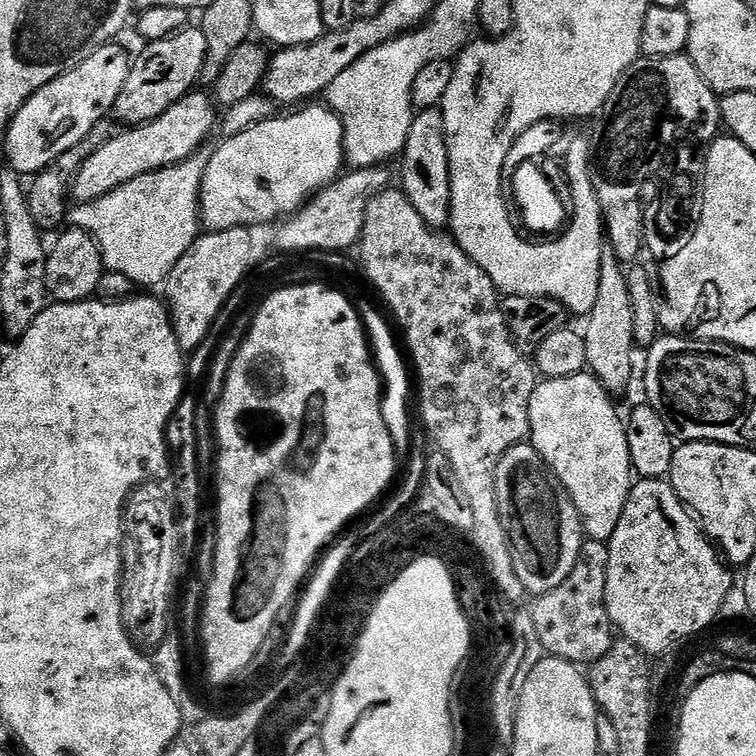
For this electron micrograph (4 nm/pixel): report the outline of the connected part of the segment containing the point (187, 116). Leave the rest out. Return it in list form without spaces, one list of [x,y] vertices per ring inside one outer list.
[[[193,90],[183,96],[178,103],[170,106],[166,114],[154,118],[148,124],[137,124],[125,127],[102,150],[94,150],[90,158],[80,167],[76,181],[72,184],[71,199],[77,205],[89,204],[92,200],[102,198],[120,184],[130,182],[134,178],[142,178],[142,174],[157,172],[175,164],[181,164],[205,147],[208,135],[218,128],[218,111],[213,97],[204,90]]]

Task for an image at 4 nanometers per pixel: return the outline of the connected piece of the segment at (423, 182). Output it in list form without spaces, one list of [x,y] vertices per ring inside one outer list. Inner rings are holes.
[[[422,108],[413,115],[410,138],[399,157],[399,164],[398,184],[406,198],[410,198],[414,210],[422,214],[430,227],[437,230],[447,229],[452,218],[450,154],[446,146],[446,122],[440,108]]]

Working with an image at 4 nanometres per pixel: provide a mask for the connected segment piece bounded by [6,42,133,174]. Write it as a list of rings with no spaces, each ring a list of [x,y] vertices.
[[[101,43],[74,70],[54,78],[38,90],[18,110],[6,129],[8,135],[8,160],[11,171],[17,174],[39,174],[51,166],[70,146],[82,142],[98,121],[105,119],[115,109],[118,94],[126,86],[128,71],[133,61],[120,44]]]

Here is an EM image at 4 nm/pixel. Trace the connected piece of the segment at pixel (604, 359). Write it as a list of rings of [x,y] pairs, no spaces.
[[[610,246],[602,250],[602,266],[598,274],[598,299],[594,310],[586,317],[588,325],[582,328],[586,342],[587,371],[600,381],[610,394],[624,392],[632,384],[632,351],[638,345],[634,338],[634,306],[630,302],[630,286],[625,265]]]

